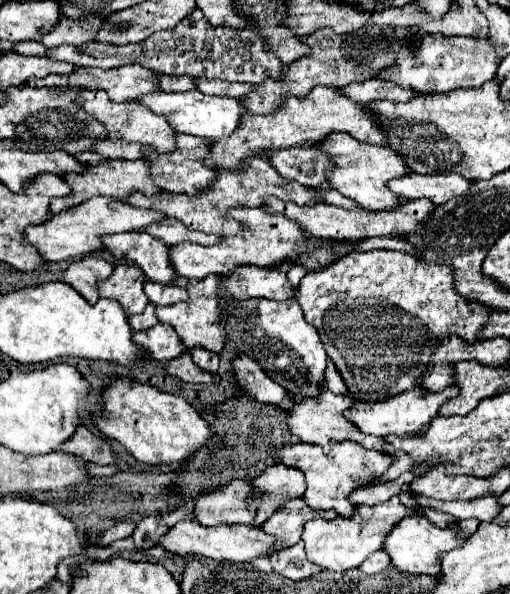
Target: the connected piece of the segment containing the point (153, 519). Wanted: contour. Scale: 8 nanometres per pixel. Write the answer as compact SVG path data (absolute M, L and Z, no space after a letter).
M150 513L138 523L132 539L134 539L136 547L148 549L148 547L154 547L158 537L162 537L166 531L168 531L168 527L164 527L164 521L160 519L160 513Z

